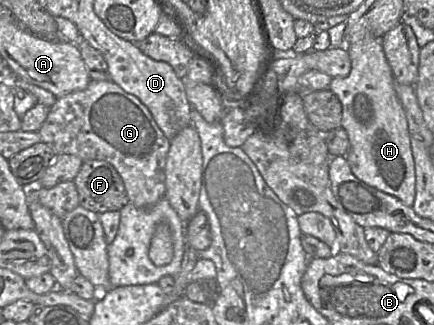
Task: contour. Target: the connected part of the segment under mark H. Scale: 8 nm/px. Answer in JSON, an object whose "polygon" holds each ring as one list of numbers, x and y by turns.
{"polygon":[[382,38,348,44,346,49,351,71,346,77,332,78,328,86,342,104,341,127,349,139,345,158,359,180,412,207,416,175,408,121,394,90,394,78,385,57]]}

